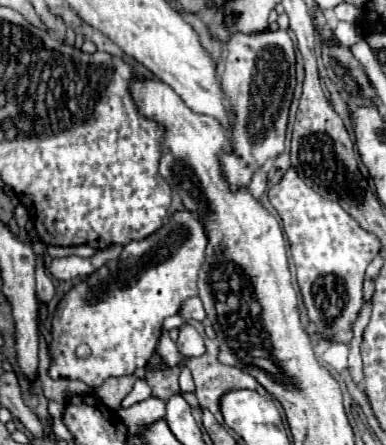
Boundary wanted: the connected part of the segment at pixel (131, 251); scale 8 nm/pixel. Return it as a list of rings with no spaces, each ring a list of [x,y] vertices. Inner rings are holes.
[[[183,209],[173,213],[171,219],[159,231],[155,231],[155,235],[149,235],[147,239],[135,243],[127,243],[119,259],[107,261],[101,269],[73,285],[71,291],[65,293],[65,297],[59,301],[57,311],[53,313],[49,343],[49,375],[53,379],[79,379],[95,389],[107,377],[133,375],[137,367],[145,367],[155,353],[163,319],[167,315],[179,313],[183,301],[197,295],[197,277],[205,259],[205,247],[207,233],[203,231],[203,223],[199,223],[199,219],[191,215],[191,211]],[[79,345],[87,345],[91,351],[85,359],[75,353]]]

